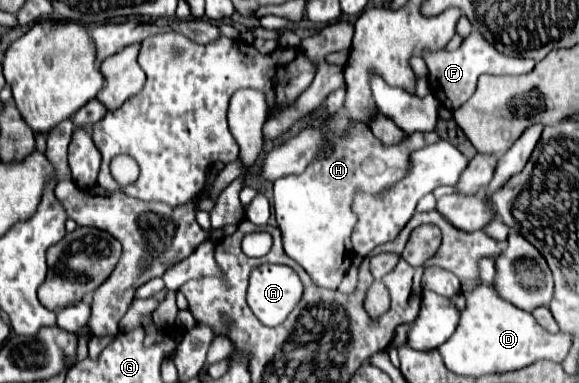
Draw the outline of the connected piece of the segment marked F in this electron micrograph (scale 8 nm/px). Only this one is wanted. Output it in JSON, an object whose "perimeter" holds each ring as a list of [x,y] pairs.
{"perimeter":[[[473,30],[463,44],[457,50],[435,50],[429,52],[425,50],[425,54],[421,54],[421,58],[427,64],[427,80],[429,86],[433,90],[433,96],[447,108],[447,110],[455,110],[457,106],[461,106],[463,102],[467,102],[473,92],[475,92],[475,84],[477,78],[481,74],[511,74],[511,76],[519,76],[519,74],[527,74],[533,70],[535,60],[529,58],[517,58],[517,56],[505,56],[499,50],[495,50],[479,30]]]}

